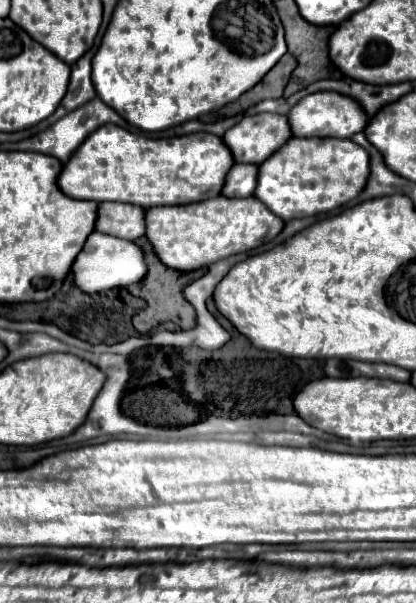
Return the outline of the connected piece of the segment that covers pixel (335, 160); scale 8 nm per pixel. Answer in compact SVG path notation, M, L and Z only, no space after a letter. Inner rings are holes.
M291 137L279 151L259 165L255 197L283 221L327 213L355 199L371 175L369 153L351 139Z

